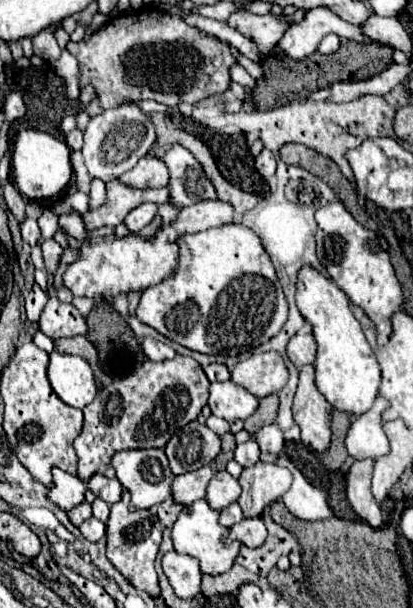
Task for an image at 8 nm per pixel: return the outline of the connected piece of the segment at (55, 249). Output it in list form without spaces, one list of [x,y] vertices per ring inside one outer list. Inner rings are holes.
[[[51,237],[51,239],[45,239],[43,241],[43,257],[45,257],[45,267],[47,267],[47,277],[49,277],[49,283],[53,283],[53,271],[57,267],[57,259],[61,255],[61,245]]]

